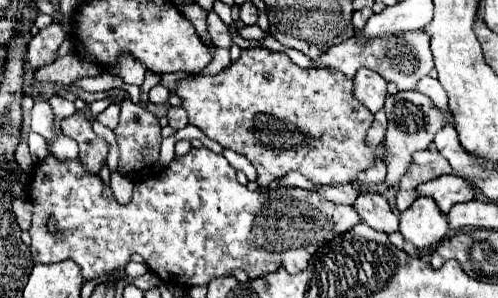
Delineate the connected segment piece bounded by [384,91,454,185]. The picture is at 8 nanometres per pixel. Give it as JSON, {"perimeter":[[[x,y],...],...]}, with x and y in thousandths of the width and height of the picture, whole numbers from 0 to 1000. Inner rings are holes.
{"perimeter":[[[803,305],[795,319],[775,326],[775,386],[779,386],[779,440],[771,460],[775,487],[775,554],[779,554],[779,587],[775,587],[775,621],[795,621],[803,594],[815,581],[827,513],[851,507],[863,493],[871,453],[908,406],[908,372],[888,372],[880,366],[859,319],[847,319],[839,305]]]}

